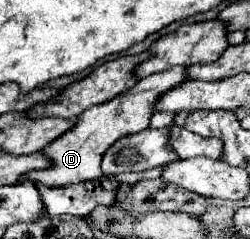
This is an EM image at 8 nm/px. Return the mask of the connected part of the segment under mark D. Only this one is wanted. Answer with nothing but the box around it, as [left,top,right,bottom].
[18,67,186,187]

